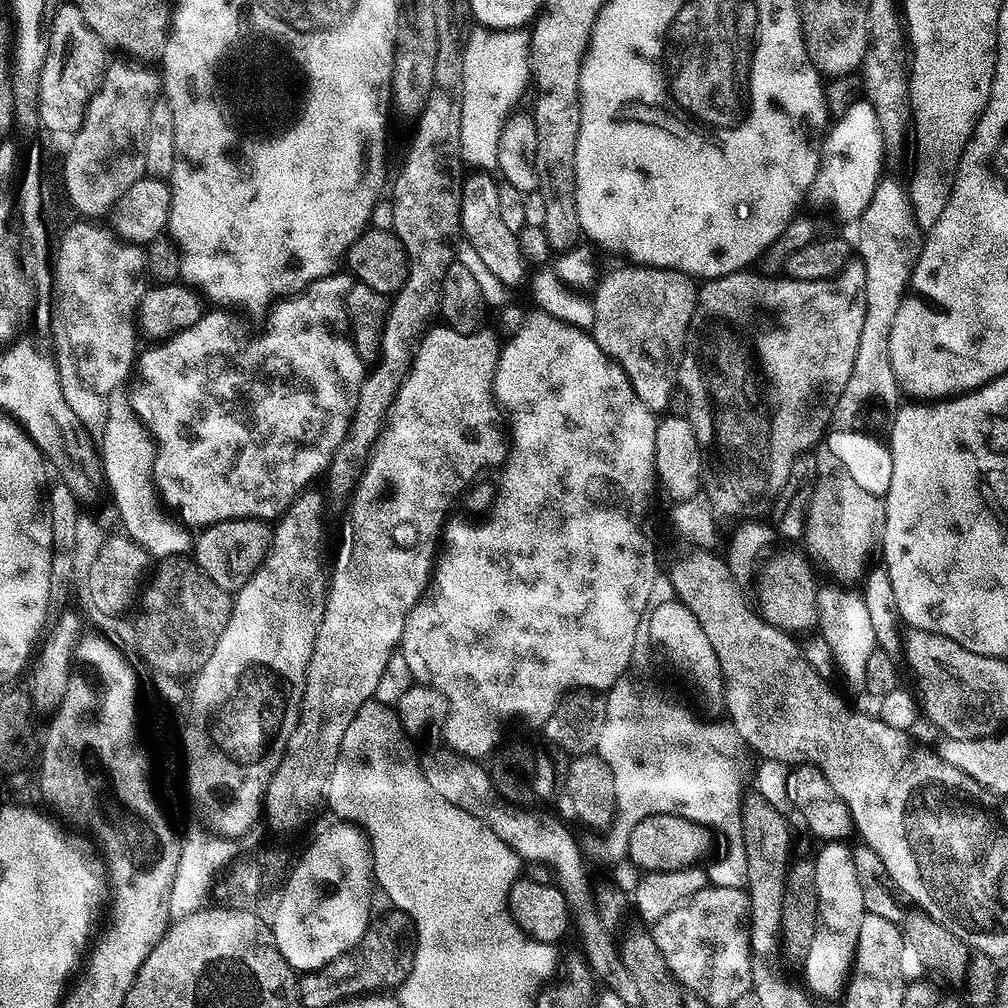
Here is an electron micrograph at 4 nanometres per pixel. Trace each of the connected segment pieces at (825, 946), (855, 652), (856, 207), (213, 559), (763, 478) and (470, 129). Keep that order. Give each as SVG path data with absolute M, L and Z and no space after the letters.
M828 842L823 845L824 848L821 850L817 856L814 856L814 863L816 869L814 870L814 882L816 883L816 889L818 890L818 902L820 903L820 919L819 923L822 925L817 927L816 933L814 934L814 942L810 942L810 950L806 954L806 958L802 962L802 968L804 968L804 980L803 983L806 985L807 991L811 993L813 997L821 998L820 996L825 996L826 999L832 1000L835 996L843 997L846 992L846 985L850 980L850 973L852 970L852 965L856 959L856 944L858 942L858 936L860 934L860 927L862 926L862 918L866 914L864 911L864 899L862 898L862 886L858 882L858 874L854 870L854 862L852 857L854 855L853 849L844 842Z
M842 586L832 587L836 588L821 587L816 593L818 632L826 638L826 642L830 642L835 671L844 675L844 680L850 687L863 689L868 682L866 662L878 647L878 629L870 623L870 610L866 610L863 595Z
M862 98L829 127L820 149L820 169L810 189L811 199L833 208L844 220L859 220L882 179L880 163L883 160L886 160L886 153L878 118L867 99Z
M220 520L209 524L196 540L194 559L214 582L227 592L235 593L259 570L260 564L268 557L270 528L262 520Z
M859 258L849 259L848 264L838 275L832 277L831 280L793 280L791 278L776 278L771 282L769 277L761 276L752 270L745 270L743 272L731 272L725 276L720 276L717 280L706 280L699 285L696 294L696 312L692 315L692 327L688 329L688 342L684 346L684 355L680 357L680 366L678 369L678 387L689 394L690 398L690 412L688 419L691 420L696 437L700 443L700 450L706 457L706 464L710 471L703 477L702 492L707 496L712 511L716 513L717 517L724 518L724 516L740 516L736 518L760 518L760 516L771 509L777 494L792 480L792 467L794 462L800 456L811 453L812 447L819 442L824 436L824 431L830 428L832 424L832 411L838 402L838 398L842 398L842 390L846 390L846 381L850 379L850 370L854 370L854 354L858 354L858 337L862 335L862 322L866 319L866 270L864 264Z
M476 30L463 45L464 61L460 67L462 134L460 158L472 170L492 170L498 162L498 142L504 123L513 115L516 103L530 88L530 36L524 30Z

